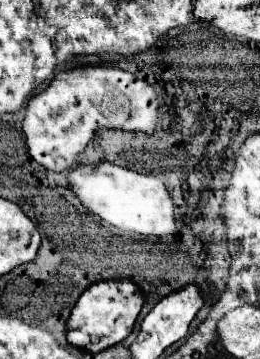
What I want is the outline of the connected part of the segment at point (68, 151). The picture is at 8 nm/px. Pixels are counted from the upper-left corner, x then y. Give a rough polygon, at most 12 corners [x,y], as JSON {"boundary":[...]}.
{"boundary":[[114,67],[58,73],[28,103],[32,159],[62,173],[96,129],[154,133],[154,87]]}

